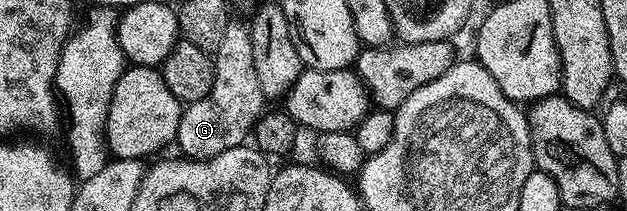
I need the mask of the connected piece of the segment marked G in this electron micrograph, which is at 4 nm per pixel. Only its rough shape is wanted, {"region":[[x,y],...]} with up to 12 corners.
{"region":[[229,21],[214,86],[180,114],[175,143],[209,160],[249,139],[266,97],[251,31]]}

